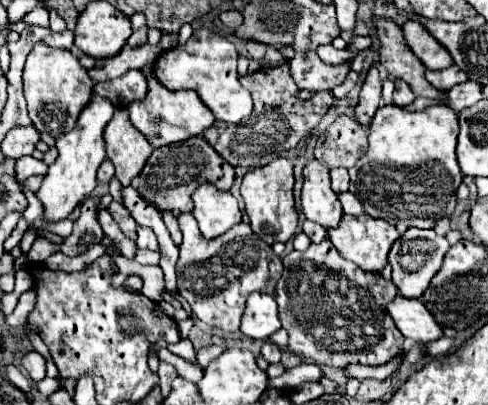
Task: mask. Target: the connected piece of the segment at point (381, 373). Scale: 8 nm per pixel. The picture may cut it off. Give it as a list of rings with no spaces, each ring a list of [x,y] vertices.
[[[401,355],[399,359],[393,359],[391,363],[385,363],[383,367],[363,367],[359,363],[353,363],[353,367],[347,367],[347,377],[357,377],[357,379],[387,379],[393,371],[397,371],[401,365]]]

